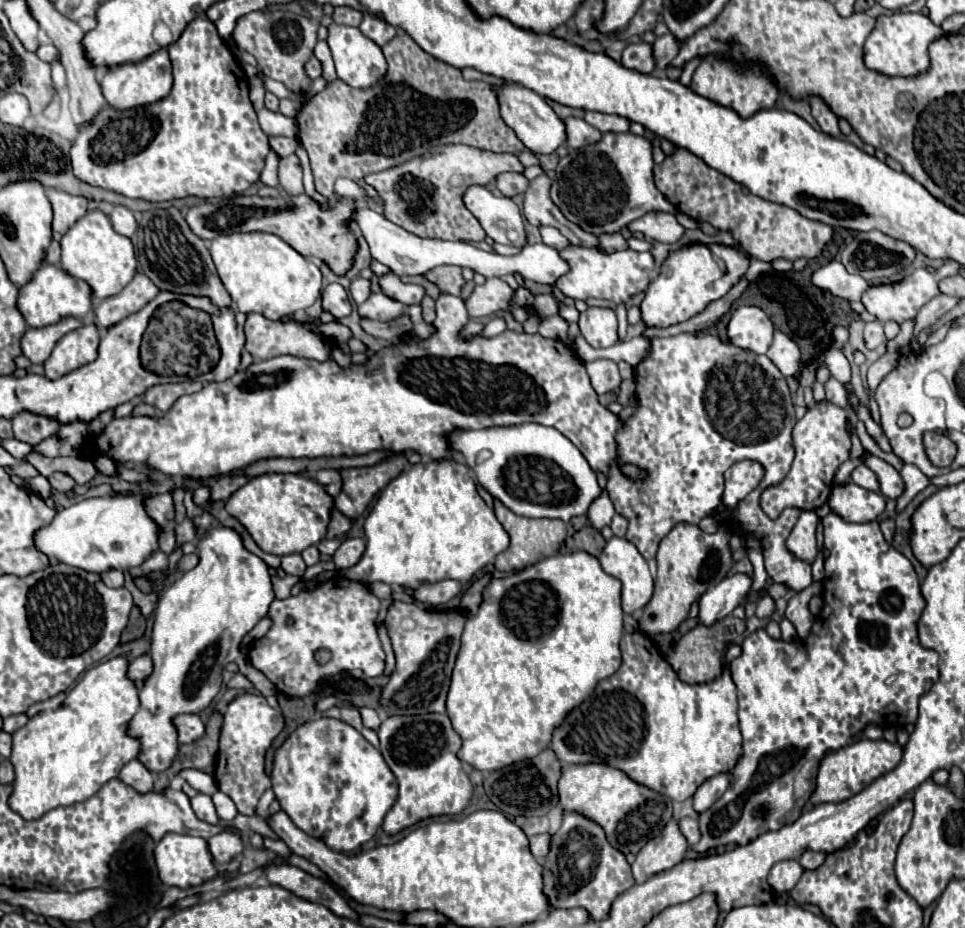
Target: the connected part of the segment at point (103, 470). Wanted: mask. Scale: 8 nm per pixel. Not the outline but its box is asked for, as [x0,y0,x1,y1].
[95,454,117,476]

